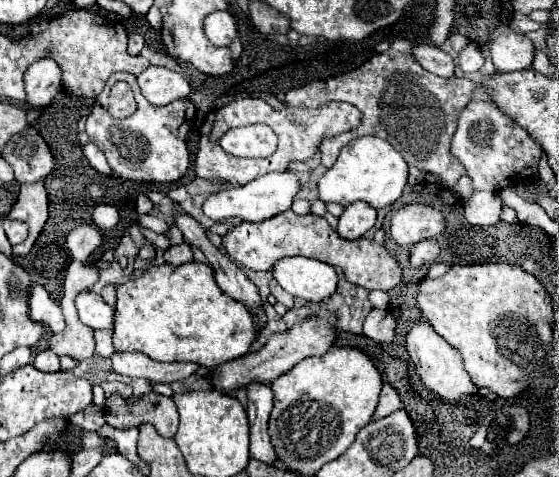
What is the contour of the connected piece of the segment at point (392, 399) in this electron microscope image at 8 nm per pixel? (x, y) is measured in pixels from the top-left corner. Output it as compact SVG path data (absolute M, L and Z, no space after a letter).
M384 382L382 384L382 392L380 392L380 402L376 406L376 412L374 412L374 418L380 420L380 418L386 418L390 416L390 412L398 410L400 408L400 398L398 398L398 392L388 384Z

